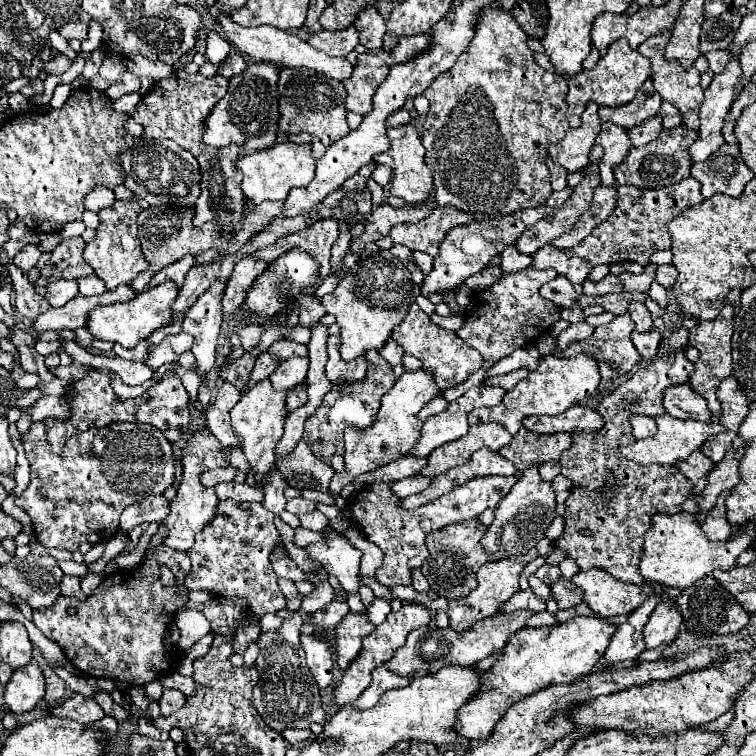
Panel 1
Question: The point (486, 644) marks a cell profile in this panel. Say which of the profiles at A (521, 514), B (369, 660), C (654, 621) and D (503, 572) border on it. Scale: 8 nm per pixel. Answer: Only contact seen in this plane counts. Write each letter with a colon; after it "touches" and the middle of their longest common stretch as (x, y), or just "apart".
A: apart
B: touches (404, 643)
C: apart
D: touches (473, 624)

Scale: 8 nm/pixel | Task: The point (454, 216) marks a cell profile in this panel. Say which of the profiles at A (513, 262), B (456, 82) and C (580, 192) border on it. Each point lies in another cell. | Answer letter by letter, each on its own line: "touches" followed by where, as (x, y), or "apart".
A: apart
B: touches (457, 208)
C: apart

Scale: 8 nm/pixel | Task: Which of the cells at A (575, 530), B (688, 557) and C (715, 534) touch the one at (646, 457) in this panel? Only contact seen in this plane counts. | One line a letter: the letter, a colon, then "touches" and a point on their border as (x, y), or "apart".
A: touches (626, 457)
B: apart
C: apart

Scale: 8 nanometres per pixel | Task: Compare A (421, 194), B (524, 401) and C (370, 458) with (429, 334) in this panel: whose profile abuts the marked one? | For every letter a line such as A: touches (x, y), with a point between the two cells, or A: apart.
A: apart
B: apart
C: touches (433, 379)

